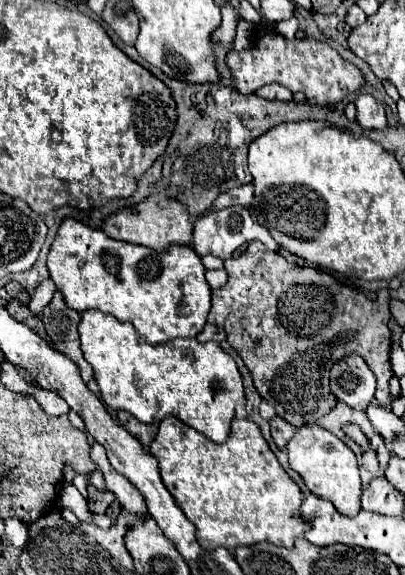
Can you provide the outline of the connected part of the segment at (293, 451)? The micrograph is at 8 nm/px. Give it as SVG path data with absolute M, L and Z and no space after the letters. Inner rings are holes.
M307 424L295 432L291 442L287 444L289 464L303 478L305 486L319 498L327 498L343 516L357 516L361 510L361 478L355 454L337 438L331 436L325 428L317 424Z

